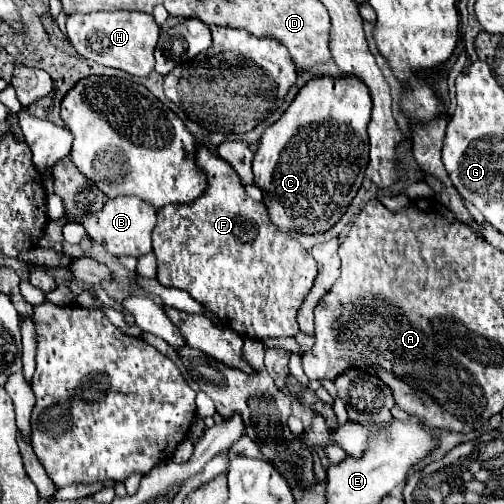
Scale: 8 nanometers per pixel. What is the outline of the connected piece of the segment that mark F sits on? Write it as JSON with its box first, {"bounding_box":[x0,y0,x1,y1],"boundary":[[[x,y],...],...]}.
{"bounding_box":[152,146,316,340],"boundary":[[[198,146],[194,158],[206,176],[206,190],[190,204],[170,204],[158,210],[158,224],[152,234],[158,260],[158,282],[168,288],[186,290],[192,298],[212,310],[222,324],[244,338],[264,340],[296,336],[300,332],[296,312],[316,278],[316,262],[312,254],[306,252],[298,240],[270,222],[262,202],[248,198],[238,174],[234,174],[234,168],[226,160],[212,154],[206,146]]]}

